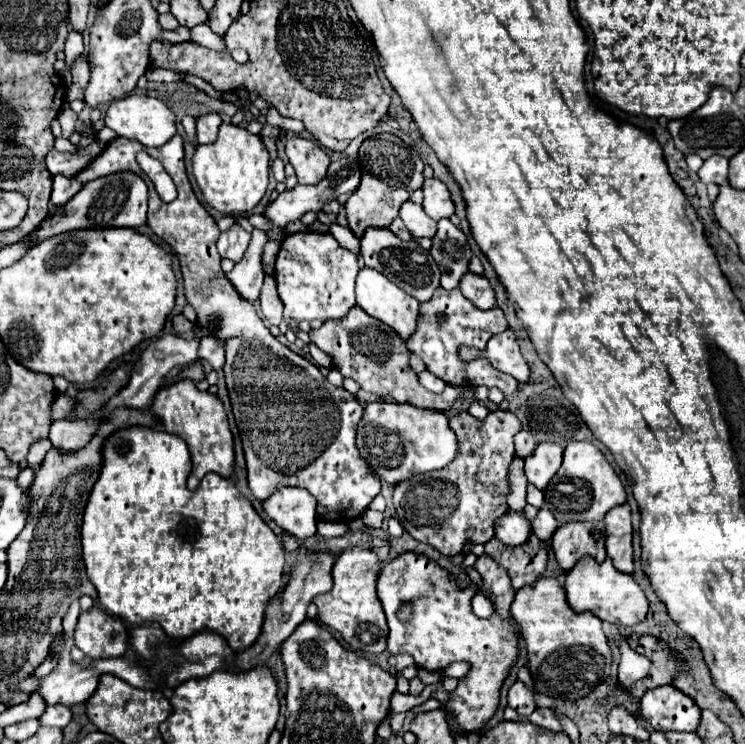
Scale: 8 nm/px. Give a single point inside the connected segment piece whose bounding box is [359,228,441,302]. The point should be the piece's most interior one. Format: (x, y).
(406, 264)

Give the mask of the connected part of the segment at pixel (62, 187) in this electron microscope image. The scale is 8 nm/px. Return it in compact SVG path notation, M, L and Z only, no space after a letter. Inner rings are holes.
M55 176L53 178L53 192L51 192L51 204L53 206L63 206L69 198L73 198L81 190L81 184L73 178L65 176Z

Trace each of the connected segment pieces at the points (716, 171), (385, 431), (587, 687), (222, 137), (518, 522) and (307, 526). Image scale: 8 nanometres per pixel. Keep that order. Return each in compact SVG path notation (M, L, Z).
M711 156L709 160L703 162L701 170L699 170L699 178L709 184L727 184L727 174L729 174L729 160L723 158L723 156Z
M371 402L365 406L363 418L357 428L357 450L367 462L371 472L385 480L389 486L397 486L401 480L409 480L413 474L445 468L457 458L459 444L455 432L449 428L447 414L433 412L429 408L413 408L411 404L397 402Z
M539 578L517 590L511 604L511 616L527 644L527 660L535 680L535 692L551 698L579 700L601 684L601 676L609 676L613 654L607 636L601 630L601 620L591 612L573 612L557 578Z
M221 124L213 144L197 146L193 154L193 176L203 192L205 202L225 214L249 214L263 198L269 184L269 152L261 138L241 126Z
M507 512L505 516L497 518L495 524L495 538L501 540L507 546L519 546L523 542L527 542L531 534L531 522L517 514L517 512Z
M279 488L263 502L265 514L297 538L309 538L317 532L315 506L313 496L305 488Z

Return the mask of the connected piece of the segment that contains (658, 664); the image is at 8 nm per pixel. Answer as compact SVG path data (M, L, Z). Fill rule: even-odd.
M629 634L627 642L635 652L645 654L651 660L649 676L645 676L643 680L631 686L631 694L635 698L641 698L649 688L657 688L673 680L673 674L677 672L677 664L669 656L669 650L665 648L663 642L659 642L655 636L639 636L639 634Z

